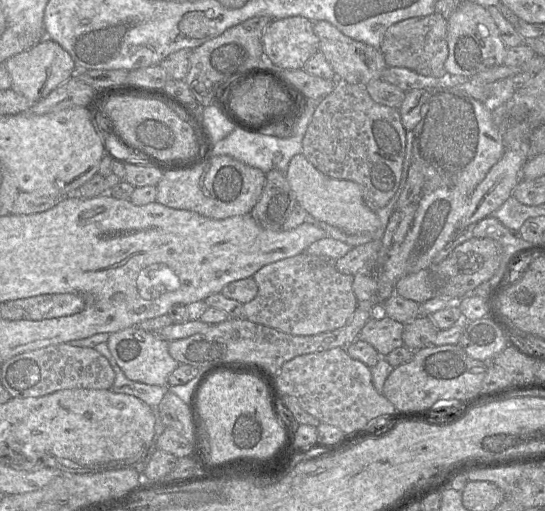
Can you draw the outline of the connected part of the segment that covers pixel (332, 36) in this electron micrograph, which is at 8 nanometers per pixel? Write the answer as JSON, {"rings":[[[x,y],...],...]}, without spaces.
{"rings":[[[327,21],[313,22],[313,30],[319,39],[319,51],[323,53],[332,67],[338,81],[365,86],[371,81],[381,79],[387,65],[380,48],[356,41],[344,35]]]}

